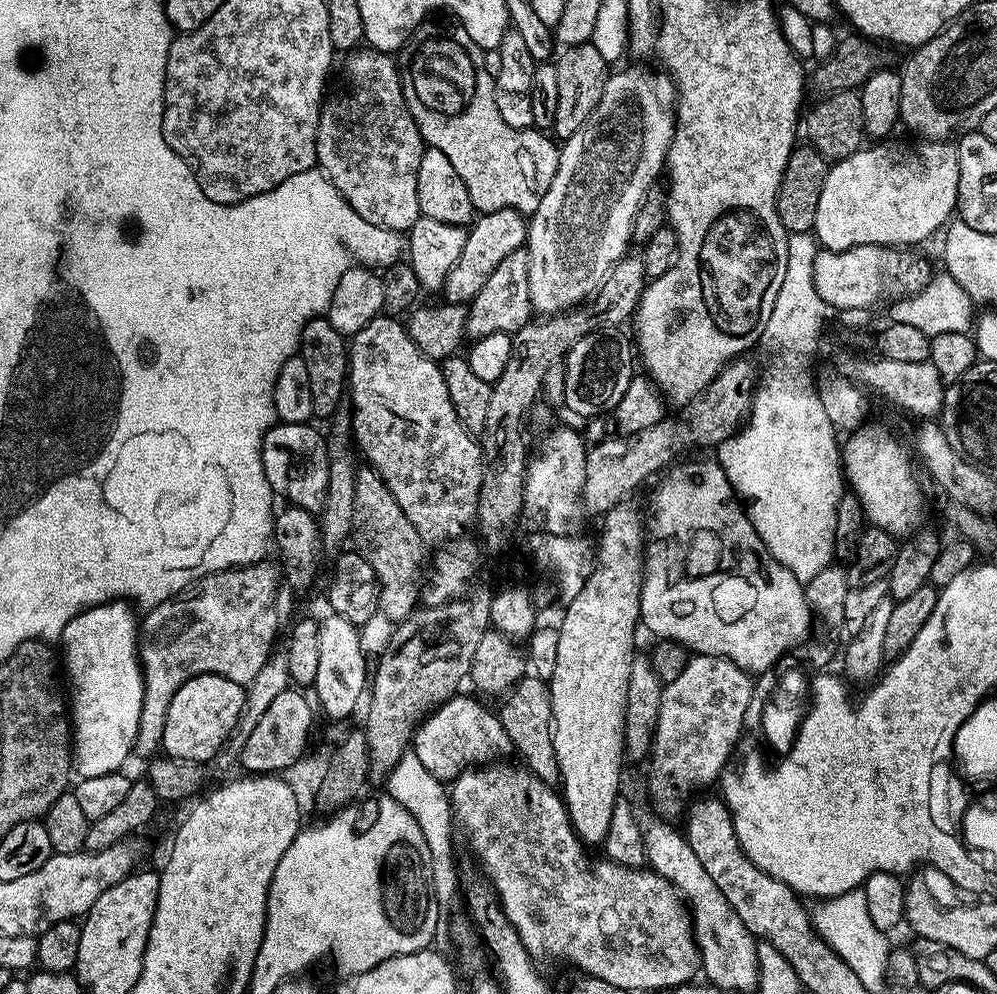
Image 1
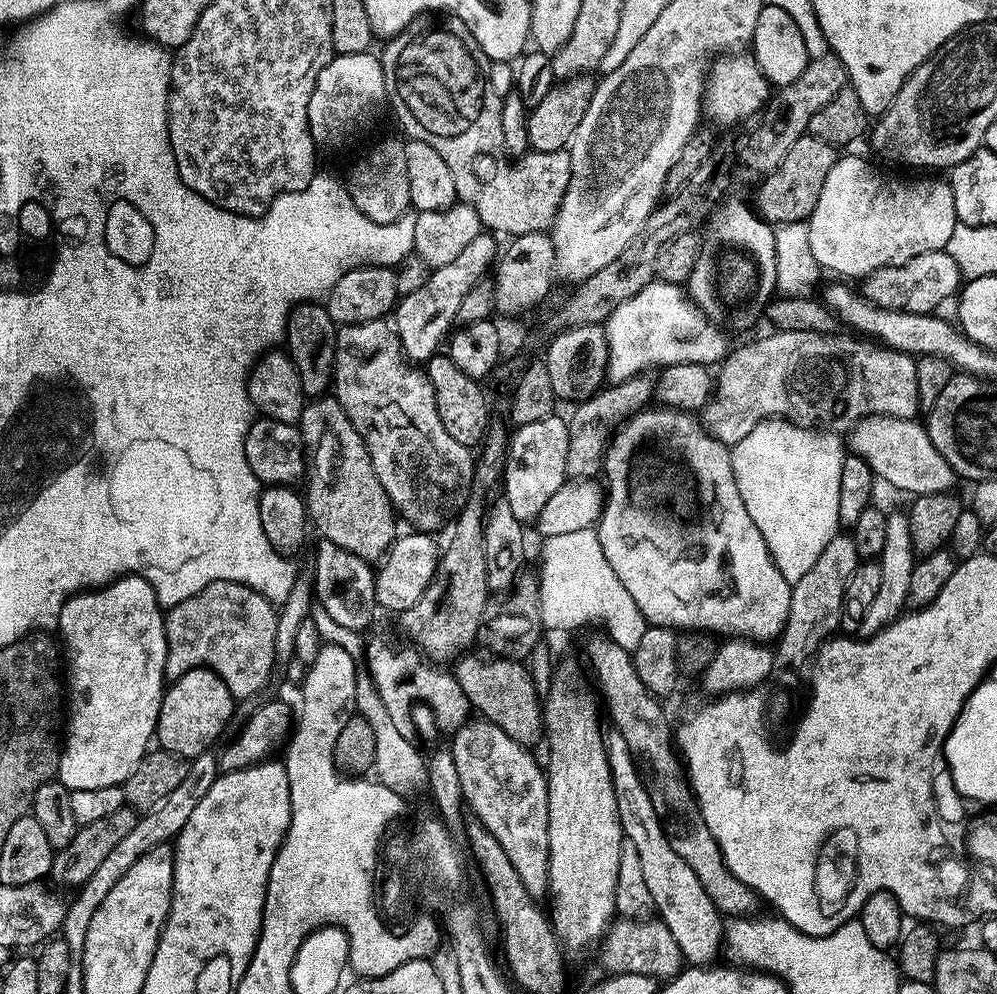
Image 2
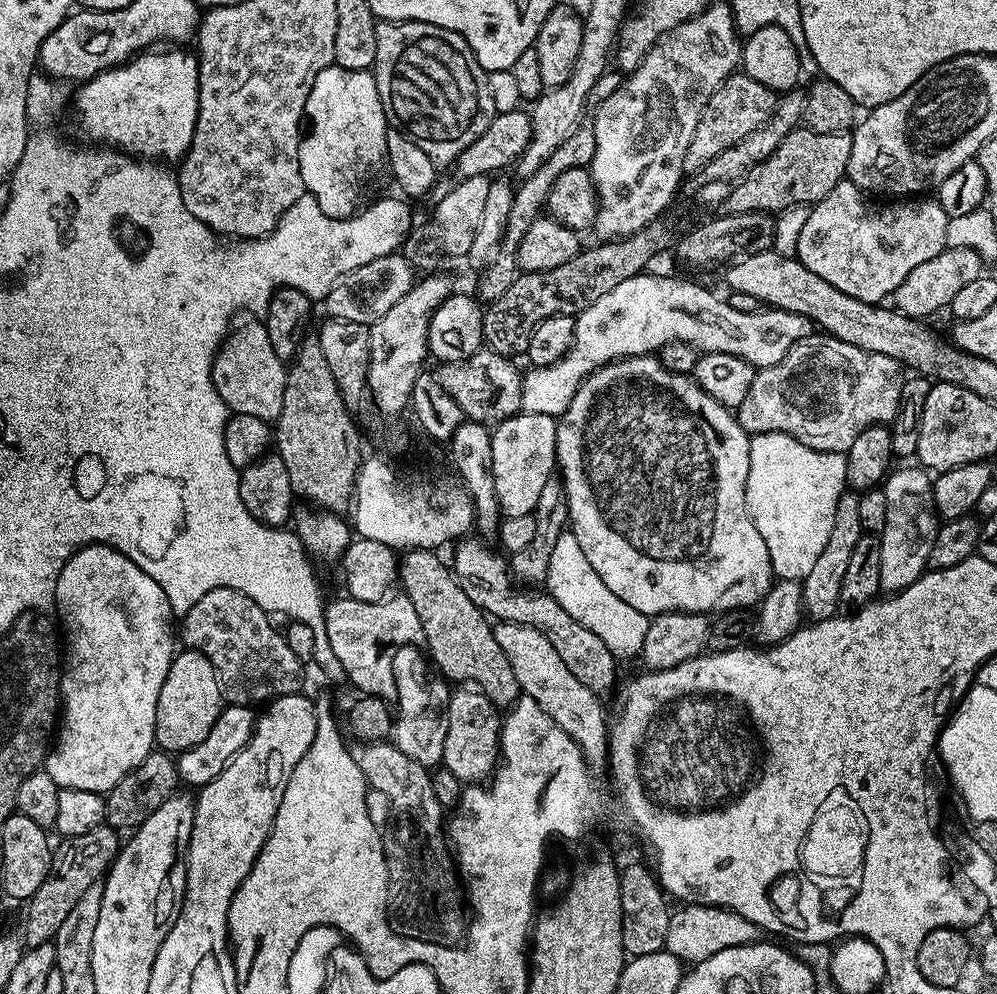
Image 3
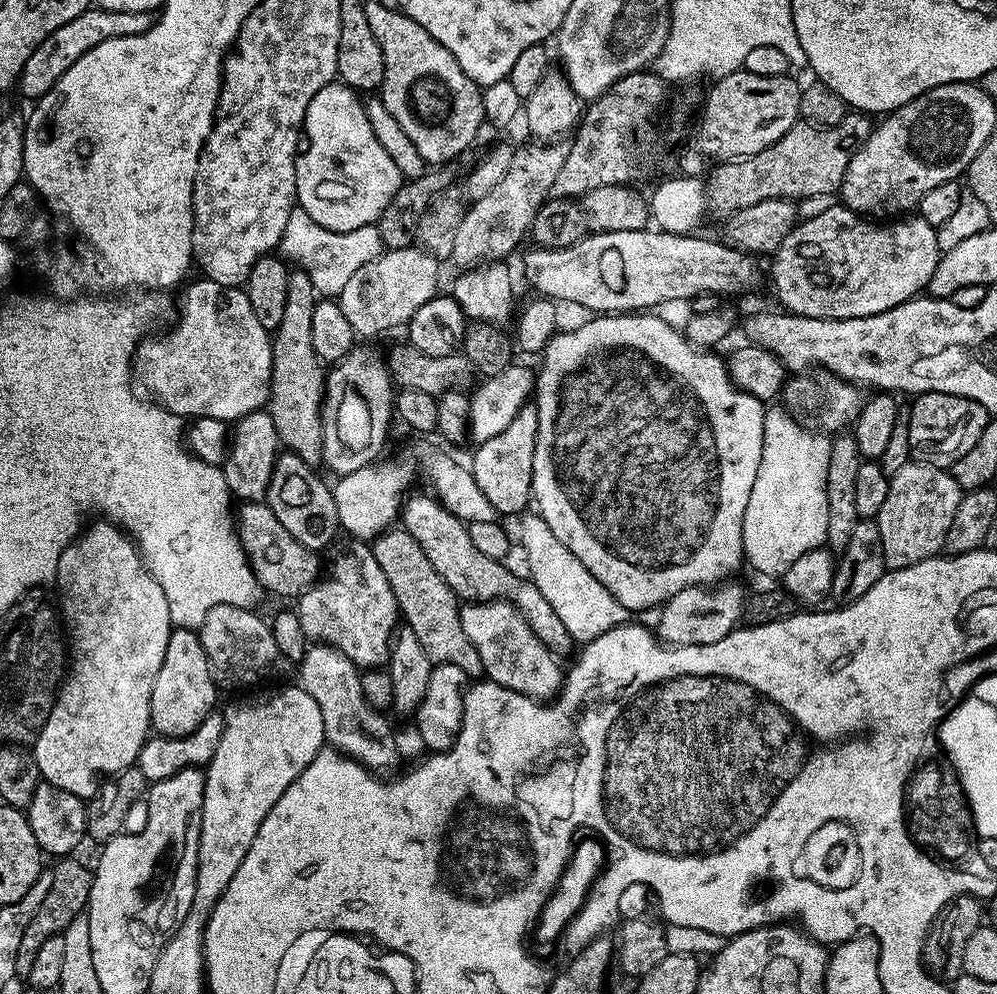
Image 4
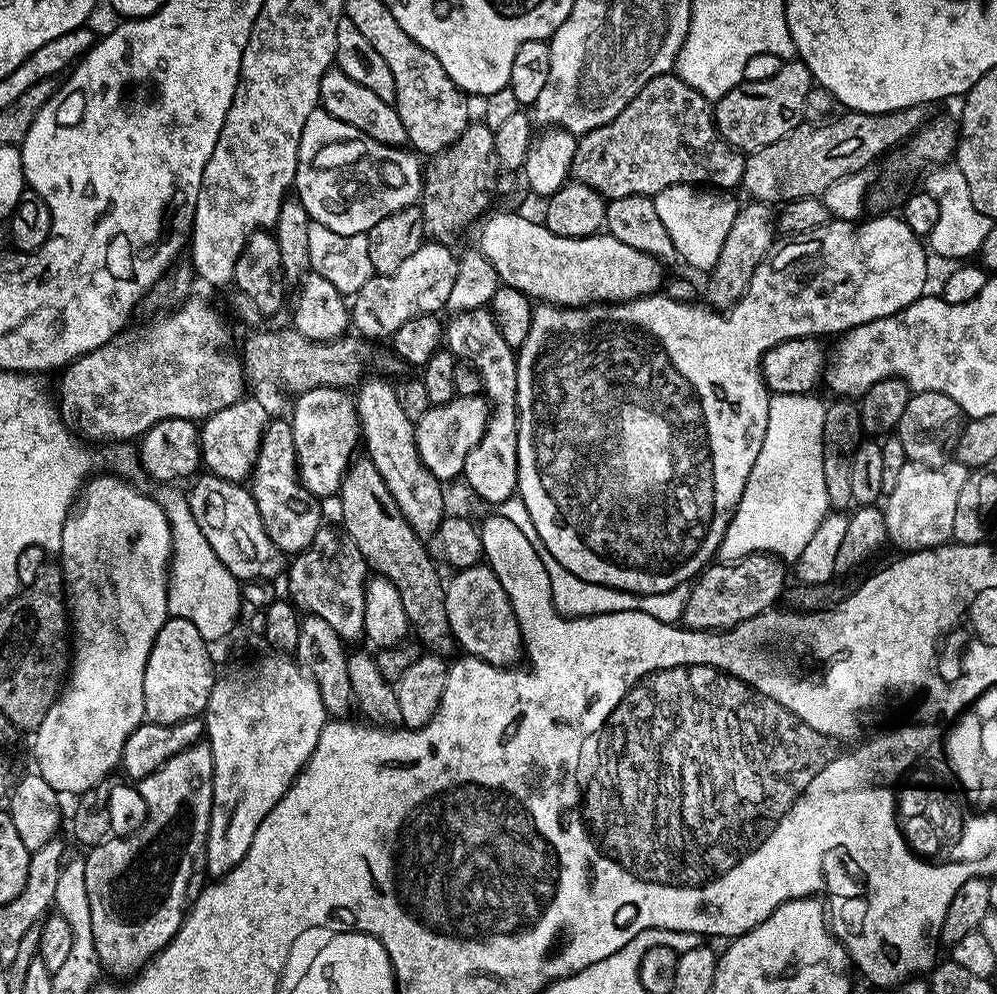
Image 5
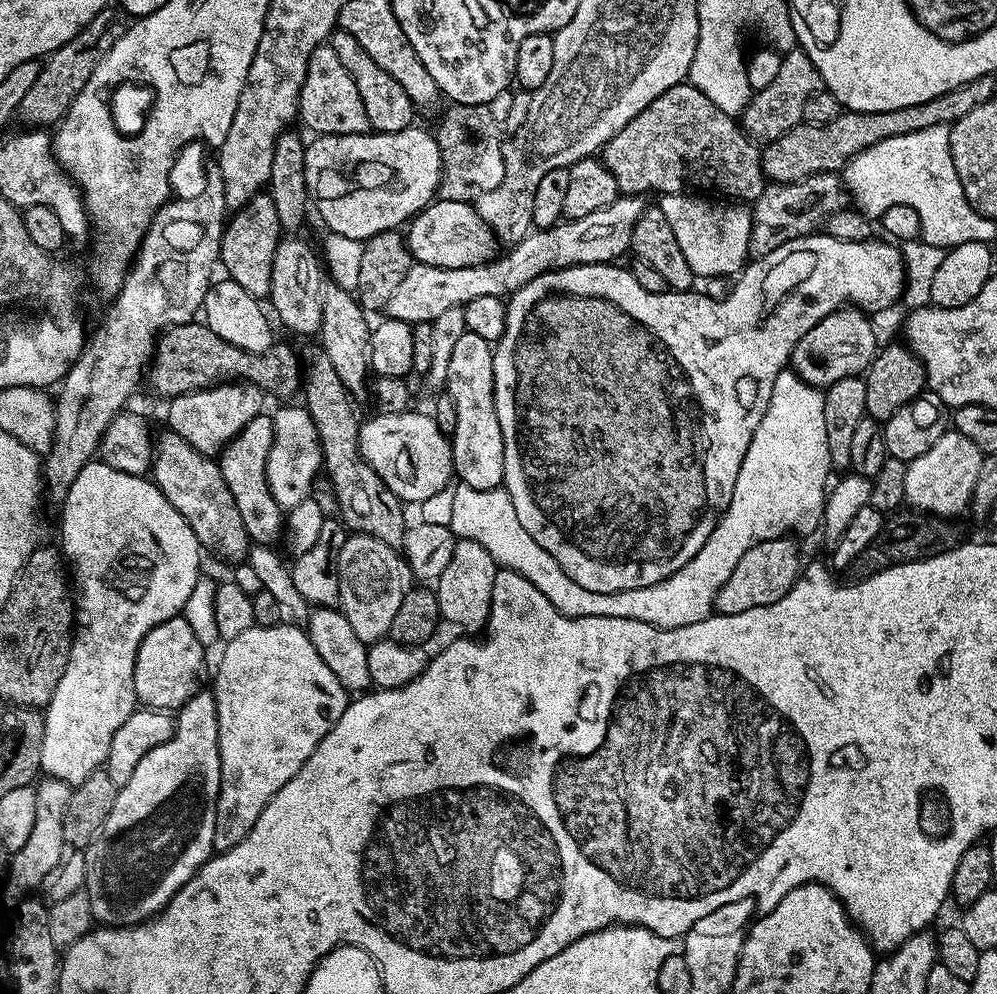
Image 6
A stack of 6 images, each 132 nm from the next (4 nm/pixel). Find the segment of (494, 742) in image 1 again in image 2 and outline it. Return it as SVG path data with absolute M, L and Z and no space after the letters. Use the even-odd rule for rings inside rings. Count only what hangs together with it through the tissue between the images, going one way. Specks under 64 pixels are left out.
M380 634L374 635L366 646L364 666L378 690L391 721L402 736L413 739L417 733L413 725L413 706L415 703L423 703L430 706L437 731L441 735L443 733L446 736L455 735L457 730L468 722L472 712L471 704L462 693L455 673L428 659L418 648L407 647L397 651L393 648L391 640Z

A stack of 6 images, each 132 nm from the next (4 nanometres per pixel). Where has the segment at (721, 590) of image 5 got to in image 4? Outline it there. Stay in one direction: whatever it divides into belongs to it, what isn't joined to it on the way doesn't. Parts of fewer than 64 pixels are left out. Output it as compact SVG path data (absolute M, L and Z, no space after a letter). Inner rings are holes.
M721 582L715 586L697 586L678 590L660 608L660 621L654 630L661 644L673 648L682 646L710 646L710 642L722 642L736 631L744 614L746 591L740 584Z

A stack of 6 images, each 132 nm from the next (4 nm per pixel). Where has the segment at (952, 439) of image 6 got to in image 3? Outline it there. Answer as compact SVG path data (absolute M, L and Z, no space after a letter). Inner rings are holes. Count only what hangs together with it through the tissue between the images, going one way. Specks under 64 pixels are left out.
M915 467L891 471L882 485L886 494L886 523L878 535L881 551L879 586L884 594L901 592L924 574L936 537L938 517L931 502L932 478L923 467Z

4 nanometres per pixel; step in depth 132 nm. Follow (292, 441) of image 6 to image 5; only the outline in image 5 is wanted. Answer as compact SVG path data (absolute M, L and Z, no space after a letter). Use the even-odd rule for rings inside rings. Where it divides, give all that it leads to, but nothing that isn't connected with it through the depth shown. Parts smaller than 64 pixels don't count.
M315 388L299 393L295 400L290 419L300 480L317 498L335 497L348 465L357 455L356 444L358 448L362 440L353 393L342 388Z

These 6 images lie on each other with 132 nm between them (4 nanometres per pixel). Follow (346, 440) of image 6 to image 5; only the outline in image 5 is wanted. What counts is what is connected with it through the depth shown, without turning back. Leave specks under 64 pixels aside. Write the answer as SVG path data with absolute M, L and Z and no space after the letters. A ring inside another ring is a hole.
M368 458L360 459L353 459L340 483L338 501L340 516L344 519L340 519L342 527L358 546L367 567L394 582L394 590L398 590L406 609L408 627L425 649L448 654L454 648L454 641L444 601L446 584L443 579L440 581L437 561L403 516L374 462Z

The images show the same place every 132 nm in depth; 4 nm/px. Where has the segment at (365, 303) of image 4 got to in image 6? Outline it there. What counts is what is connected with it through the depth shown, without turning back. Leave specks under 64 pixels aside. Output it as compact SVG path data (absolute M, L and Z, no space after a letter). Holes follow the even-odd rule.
M621 194L610 206L586 214L586 218L565 219L551 228L529 232L528 237L511 249L509 256L501 255L487 264L475 264L469 268L439 268L429 264L413 263L406 278L398 282L386 309L387 319L401 320L413 326L427 324L451 308L468 305L474 298L499 296L507 298L526 282L543 272L555 268L569 268L571 264L610 264L632 246L632 235L638 218L646 204L641 197Z

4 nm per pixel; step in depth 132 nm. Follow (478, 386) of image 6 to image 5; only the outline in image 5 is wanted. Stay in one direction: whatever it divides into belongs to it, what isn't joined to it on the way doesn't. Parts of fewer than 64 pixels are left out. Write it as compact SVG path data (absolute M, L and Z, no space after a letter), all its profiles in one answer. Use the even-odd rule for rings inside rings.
M487 307L458 312L451 319L452 321L447 321L444 329L446 347L448 351L456 355L457 361L475 368L480 376L483 395L491 401L488 425L478 442L478 446L474 446L474 450L470 450L470 454L466 454L462 480L465 480L472 487L474 495L481 496L488 504L499 506L508 501L511 496L517 495L518 492L516 483L518 482L518 426L520 419L516 405L516 391L518 390L516 352L506 342L506 338L502 338L502 334L498 334L498 326Z

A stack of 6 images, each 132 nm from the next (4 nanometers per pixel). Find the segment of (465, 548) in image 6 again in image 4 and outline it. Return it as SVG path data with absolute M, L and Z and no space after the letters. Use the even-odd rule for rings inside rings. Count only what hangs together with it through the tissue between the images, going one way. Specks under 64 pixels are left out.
M507 600L469 603L461 607L460 621L462 630L466 630L466 638L474 650L478 650L478 658L482 658L487 679L514 690L517 696L528 696L541 702L551 701L559 693L565 678L562 668L560 672L561 661L535 637L519 610Z

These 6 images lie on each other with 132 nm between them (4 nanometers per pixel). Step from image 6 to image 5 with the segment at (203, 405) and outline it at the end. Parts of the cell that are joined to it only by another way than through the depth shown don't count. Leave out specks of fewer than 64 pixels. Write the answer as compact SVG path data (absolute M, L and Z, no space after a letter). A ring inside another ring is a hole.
M245 398L210 414L199 425L200 458L203 467L220 479L228 479L232 483L244 484L249 479L256 465L258 450L262 442L262 434L266 430L270 413L264 409L260 400Z

